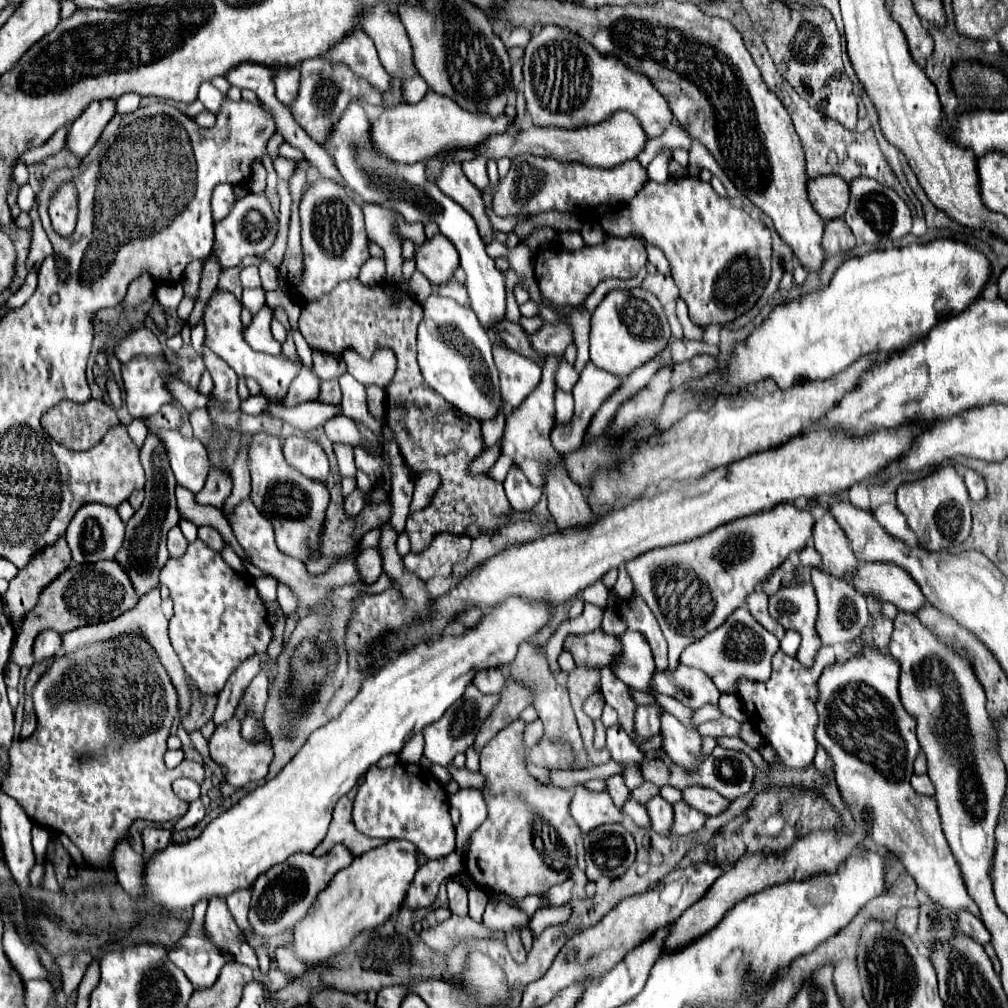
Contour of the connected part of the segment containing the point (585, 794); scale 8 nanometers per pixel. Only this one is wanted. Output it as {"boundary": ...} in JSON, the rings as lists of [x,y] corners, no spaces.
{"boundary":[[[584,785],[576,787],[574,799],[570,803],[570,813],[574,821],[580,825],[582,833],[592,831],[594,827],[606,823],[622,823],[622,811],[612,803],[608,793],[594,793],[584,789]]]}

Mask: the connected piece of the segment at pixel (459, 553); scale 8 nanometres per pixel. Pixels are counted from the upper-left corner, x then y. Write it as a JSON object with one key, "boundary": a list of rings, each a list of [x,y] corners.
{"boundary":[[[440,533],[424,551],[408,553],[404,557],[404,565],[424,581],[432,577],[448,577],[456,563],[466,561],[470,543],[470,537]]]}

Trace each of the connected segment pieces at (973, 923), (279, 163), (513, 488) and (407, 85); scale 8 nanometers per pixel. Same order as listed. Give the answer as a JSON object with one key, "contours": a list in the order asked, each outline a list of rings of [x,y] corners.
{"contours":[[[[960,911],[958,919],[960,919],[960,931],[964,935],[972,937],[980,945],[990,943],[990,931],[984,927],[984,923],[980,919],[976,919],[974,915],[968,915],[968,911]]],[[[278,157],[278,159],[274,161],[274,169],[276,169],[276,173],[278,173],[280,179],[286,179],[286,181],[288,181],[288,179],[292,177],[292,173],[296,171],[296,163],[290,161],[290,159]]],[[[510,471],[508,479],[504,481],[504,491],[506,491],[506,497],[508,497],[512,509],[520,511],[520,513],[530,511],[542,497],[542,489],[532,487],[528,483],[528,479],[524,479],[524,475],[520,475],[520,471]]],[[[416,75],[416,79],[410,79],[410,81],[402,83],[402,91],[404,91],[404,95],[402,95],[404,103],[416,103],[426,95],[428,85],[424,83],[424,79],[420,75]]]]}

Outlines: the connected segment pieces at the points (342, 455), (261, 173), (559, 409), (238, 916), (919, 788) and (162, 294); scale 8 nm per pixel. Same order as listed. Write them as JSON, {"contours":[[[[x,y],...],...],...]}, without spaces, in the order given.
{"contours":[[[[336,447],[336,457],[338,457],[338,467],[340,467],[340,475],[342,477],[356,477],[356,465],[354,465],[354,453],[350,447]]],[[[254,165],[250,191],[258,191],[258,193],[262,193],[264,189],[266,189],[266,169],[264,169],[262,165]]],[[[556,387],[554,405],[556,405],[556,421],[568,423],[568,419],[572,419],[572,411],[574,411],[572,393],[564,393],[564,391],[560,391],[560,389]]],[[[250,889],[248,891],[236,891],[232,895],[228,895],[226,905],[236,921],[236,925],[246,933],[250,931],[248,927],[248,907],[250,907]]],[[[914,775],[912,777],[912,787],[918,795],[934,795],[934,785],[928,779],[928,775]]],[[[179,282],[163,283],[155,289],[155,296],[164,308],[173,309],[178,307],[184,291]]]]}

